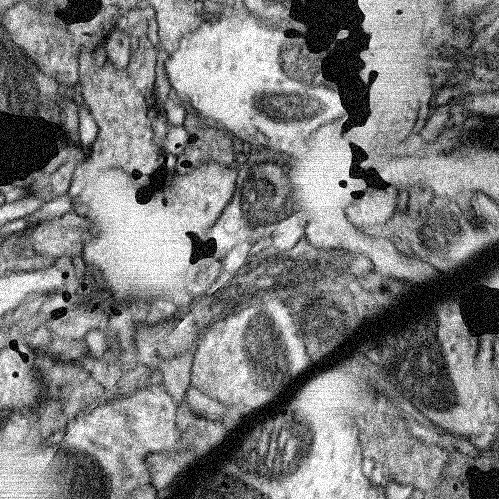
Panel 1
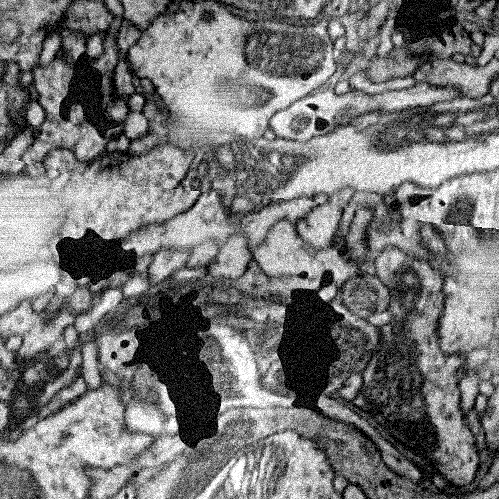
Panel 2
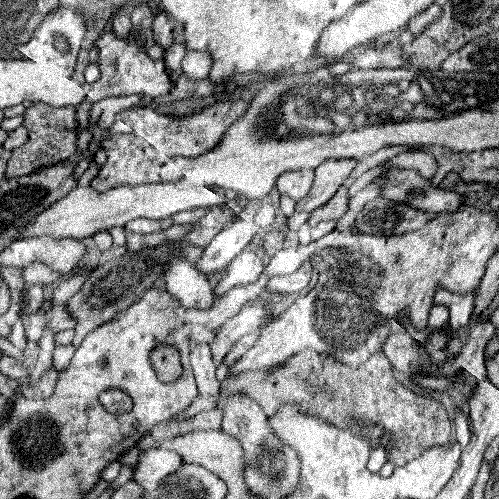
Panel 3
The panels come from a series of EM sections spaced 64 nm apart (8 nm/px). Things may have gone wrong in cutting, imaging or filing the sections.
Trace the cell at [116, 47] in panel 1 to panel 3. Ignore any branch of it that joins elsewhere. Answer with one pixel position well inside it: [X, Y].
[122, 23]

